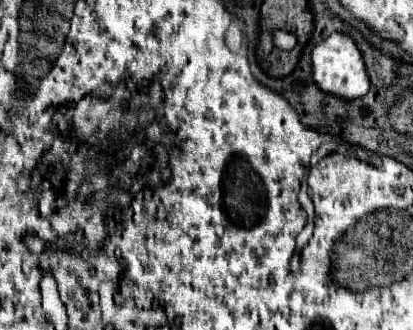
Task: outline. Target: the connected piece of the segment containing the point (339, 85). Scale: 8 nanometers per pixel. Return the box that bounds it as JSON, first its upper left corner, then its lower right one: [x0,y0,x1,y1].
[310,33,370,101]

